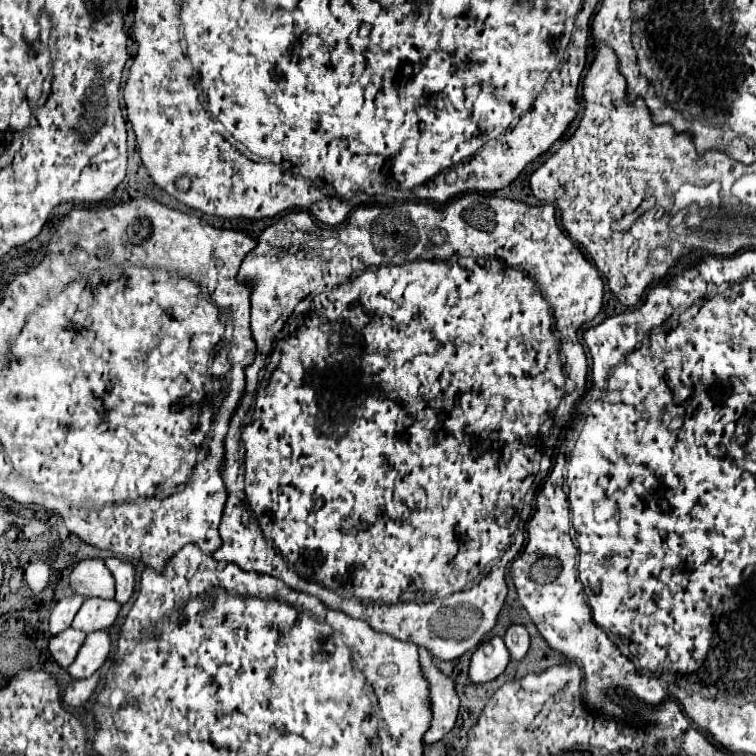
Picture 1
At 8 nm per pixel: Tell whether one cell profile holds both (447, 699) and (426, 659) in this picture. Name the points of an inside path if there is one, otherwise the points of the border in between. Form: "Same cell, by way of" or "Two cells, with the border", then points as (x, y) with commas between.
Same cell, by way of (438, 679)

